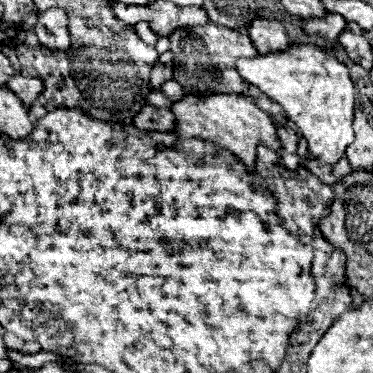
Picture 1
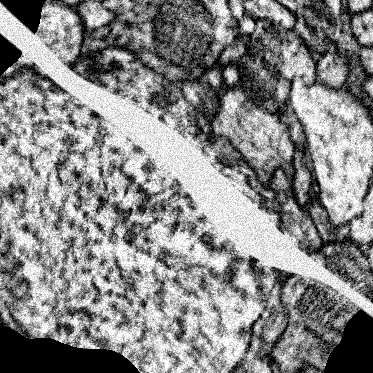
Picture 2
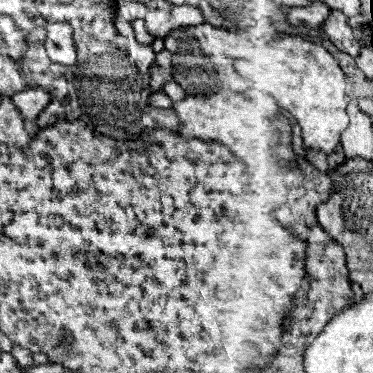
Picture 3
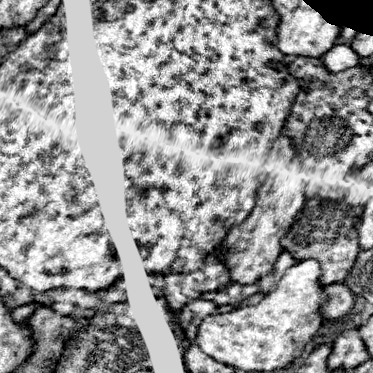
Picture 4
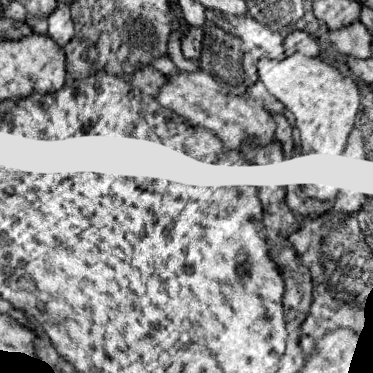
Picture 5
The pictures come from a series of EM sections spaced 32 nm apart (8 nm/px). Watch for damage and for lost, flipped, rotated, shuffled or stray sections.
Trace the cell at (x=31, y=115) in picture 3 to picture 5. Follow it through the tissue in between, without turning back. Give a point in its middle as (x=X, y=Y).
(x=61, y=25)

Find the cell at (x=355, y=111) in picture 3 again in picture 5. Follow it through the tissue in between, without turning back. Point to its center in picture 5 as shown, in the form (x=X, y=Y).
(x=350, y=200)

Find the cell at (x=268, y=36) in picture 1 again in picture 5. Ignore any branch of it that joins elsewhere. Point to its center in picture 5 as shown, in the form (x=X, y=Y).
(x=299, y=42)

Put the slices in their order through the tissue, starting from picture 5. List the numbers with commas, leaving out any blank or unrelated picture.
5, 4, 2, 1, 3

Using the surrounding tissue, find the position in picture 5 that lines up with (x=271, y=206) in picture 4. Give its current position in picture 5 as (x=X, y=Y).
(x=207, y=110)

